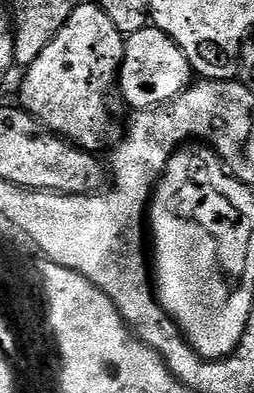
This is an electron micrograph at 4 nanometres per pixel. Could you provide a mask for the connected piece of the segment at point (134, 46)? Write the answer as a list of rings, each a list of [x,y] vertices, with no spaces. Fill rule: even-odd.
[[[148,25],[126,36],[117,91],[121,99],[132,107],[132,112],[150,111],[170,105],[192,82],[193,72],[185,53],[181,53],[181,49],[160,27]]]

